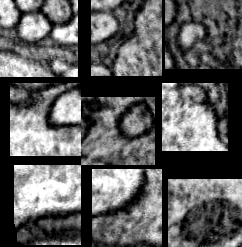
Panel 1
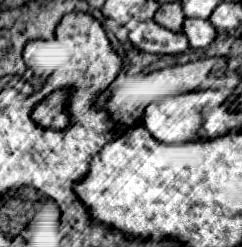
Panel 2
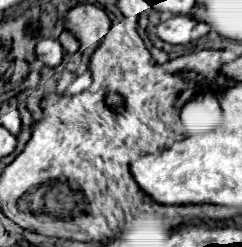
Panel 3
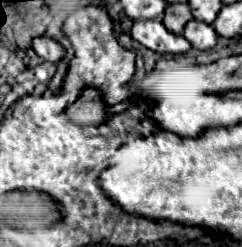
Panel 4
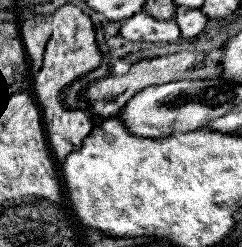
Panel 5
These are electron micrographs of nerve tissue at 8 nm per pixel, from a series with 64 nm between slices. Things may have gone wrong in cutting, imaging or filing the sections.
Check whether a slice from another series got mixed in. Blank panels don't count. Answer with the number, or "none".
none

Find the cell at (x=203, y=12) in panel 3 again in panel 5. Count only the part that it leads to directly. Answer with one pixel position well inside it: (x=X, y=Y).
(x=160, y=6)

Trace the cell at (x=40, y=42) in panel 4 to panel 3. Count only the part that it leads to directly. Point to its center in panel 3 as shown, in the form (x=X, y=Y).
(x=51, y=54)

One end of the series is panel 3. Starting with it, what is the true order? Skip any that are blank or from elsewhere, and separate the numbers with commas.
3, 1, 4, 2, 5

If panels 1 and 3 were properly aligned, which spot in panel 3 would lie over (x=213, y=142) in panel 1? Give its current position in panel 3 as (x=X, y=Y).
(x=24, y=153)

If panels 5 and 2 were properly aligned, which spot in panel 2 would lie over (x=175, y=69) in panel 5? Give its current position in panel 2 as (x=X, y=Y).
(x=186, y=78)

